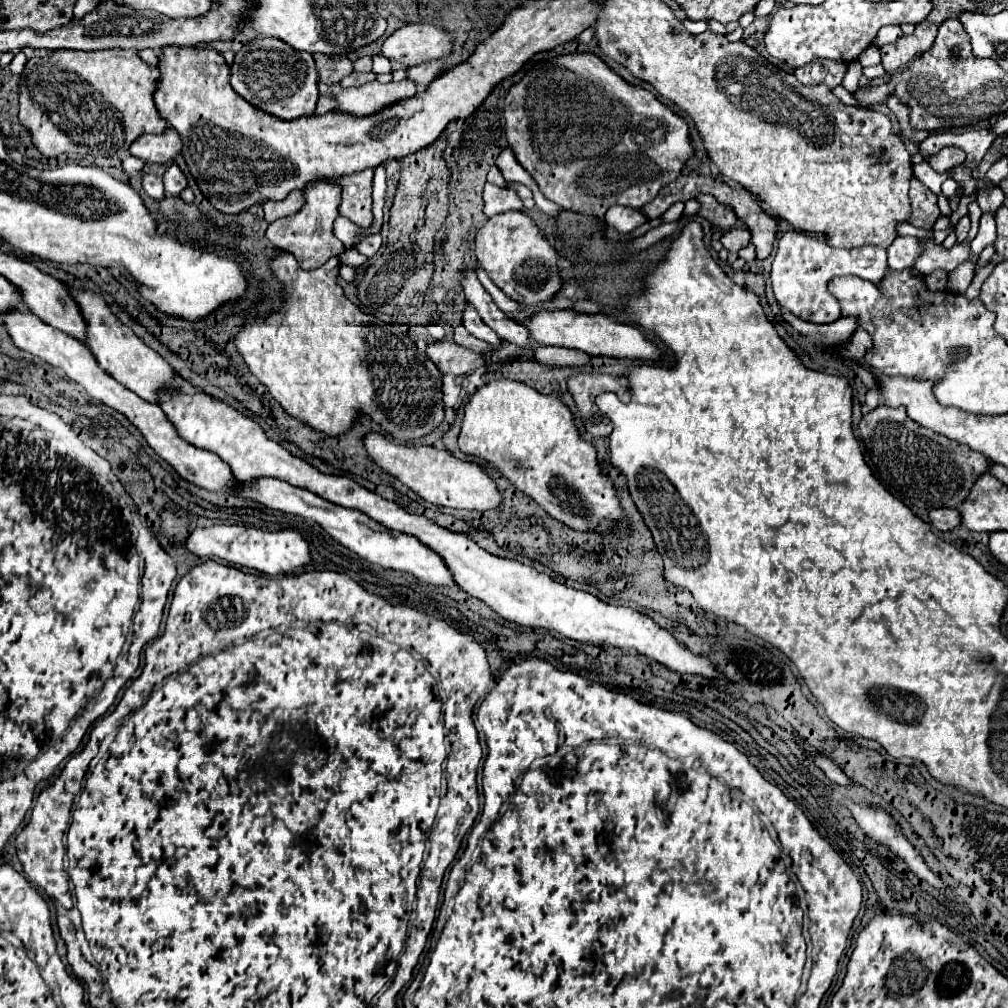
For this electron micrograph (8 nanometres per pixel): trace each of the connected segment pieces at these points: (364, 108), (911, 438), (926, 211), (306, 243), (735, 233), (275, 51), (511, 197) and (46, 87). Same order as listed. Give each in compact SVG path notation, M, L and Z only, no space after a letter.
M405 79L405 81L391 81L387 85L381 85L379 81L371 81L369 85L355 87L355 89L343 89L335 99L339 101L339 109L343 113L351 115L373 115L381 111L383 107L415 95L415 83Z
M879 405L863 415L859 433L865 447L865 461L873 475L907 507L959 507L969 497L973 481L989 473L989 465L993 465L989 457L917 425L907 417L903 407Z
M911 179L911 189L909 189L909 199L913 205L913 213L909 223L921 229L931 229L933 223L939 217L939 207L937 207L937 199L935 193L929 191L919 179Z
M315 181L303 189L305 193L305 205L299 213L277 219L267 229L267 239L281 251L293 253L301 269L317 269L329 261L329 257L337 257L345 251L341 241L333 235L333 221L339 215L337 207L341 201L341 187L337 187L333 181Z
M733 227L733 229L729 229L729 231L723 233L721 243L723 243L723 247L727 251L737 253L739 249L743 249L743 247L749 245L749 239L751 239L751 233L745 227Z
M269 37L255 39L243 45L243 49L235 55L235 61L231 65L231 87L253 107L285 121L311 115L319 99L313 55L295 51L283 41Z
M485 183L483 203L485 203L483 213L487 217L511 211L511 209L523 209L523 203L521 203L521 199L517 197L517 193L513 189L497 187L497 185L491 185L491 183Z
M107 49L107 51L53 51L49 57L33 57L27 61L21 75L21 109L19 121L31 133L33 145L45 157L57 157L63 153L81 153L93 157L113 157L119 151L129 151L131 143L145 133L163 133L167 129L165 119L157 113L153 101L153 89L157 89L157 67L143 63L137 51Z

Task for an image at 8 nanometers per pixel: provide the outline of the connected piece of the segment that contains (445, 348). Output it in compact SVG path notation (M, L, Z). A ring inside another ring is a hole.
M437 341L427 347L429 359L437 365L441 373L453 373L453 375L469 375L477 367L485 365L483 353L469 351L457 343L451 341Z

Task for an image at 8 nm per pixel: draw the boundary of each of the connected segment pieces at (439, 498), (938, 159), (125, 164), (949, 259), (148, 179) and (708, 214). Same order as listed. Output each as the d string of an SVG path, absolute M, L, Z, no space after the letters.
M369 433L365 437L365 449L369 457L377 461L377 465L385 473L397 477L403 485L415 491L423 501L433 503L437 507L489 511L489 509L497 509L503 503L503 497L495 481L485 473L481 465L461 461L445 449L435 449L425 445L395 445L391 439L379 433Z
M943 147L937 155L931 157L929 165L933 165L935 171L945 173L947 169L961 165L963 161L965 161L965 153L961 149L957 149L957 147Z
M127 155L123 161L121 161L121 167L123 167L123 171L127 171L127 173L141 173L141 169L143 169L143 161L141 159L137 159L137 157L131 157L131 155Z
M921 241L925 245L925 253L917 259L915 269L919 269L923 275L929 275L933 271L945 271L951 273L955 271L961 263L971 259L971 247L969 243L965 245L955 245L953 249L943 249L941 245L935 245L935 241Z
M143 175L143 189L149 197L161 201L165 197L163 193L163 179L157 175Z
M697 195L695 201L701 205L697 215L707 219L711 225L715 225L715 227L733 227L737 223L737 217L735 217L733 209L727 209L725 205L717 203L713 195Z

